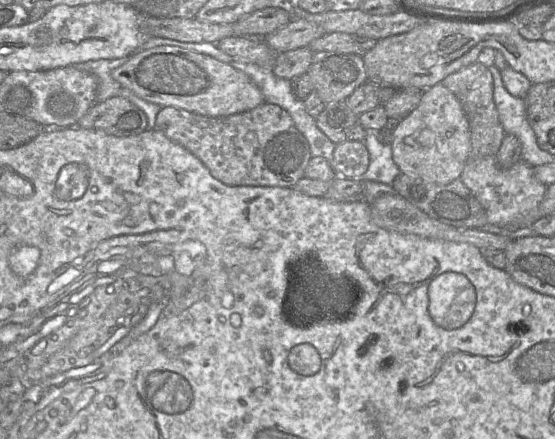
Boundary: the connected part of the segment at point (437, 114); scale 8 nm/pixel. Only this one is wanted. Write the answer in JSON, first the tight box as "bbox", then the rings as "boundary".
{"bbox":[391,83,470,185],"boundary":[[[439,83],[424,90],[418,106],[398,122],[391,147],[401,172],[446,185],[460,178],[470,156],[470,143],[469,122],[459,100]]]}

